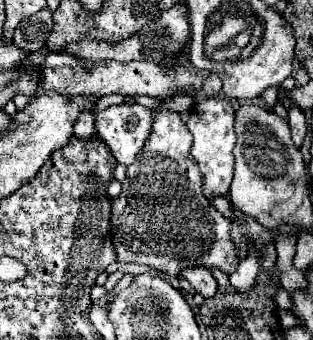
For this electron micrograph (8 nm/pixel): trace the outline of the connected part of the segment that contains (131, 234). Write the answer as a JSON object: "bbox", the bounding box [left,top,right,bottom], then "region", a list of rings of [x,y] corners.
{"bbox":[112,109,240,275],"region":[[[154,109],[154,119],[156,123],[152,125],[152,135],[148,137],[148,143],[144,145],[144,151],[140,151],[140,155],[136,155],[136,163],[132,163],[132,167],[126,169],[126,179],[122,183],[122,193],[118,199],[114,199],[112,203],[112,241],[114,241],[114,249],[118,253],[118,259],[120,261],[130,261],[130,263],[142,263],[142,265],[148,265],[160,273],[166,273],[166,275],[180,275],[182,269],[186,267],[206,267],[206,269],[220,269],[224,273],[232,274],[236,271],[236,267],[240,263],[240,257],[236,253],[236,245],[230,237],[230,227],[232,227],[232,221],[228,217],[224,217],[222,213],[216,211],[216,207],[204,197],[202,193],[202,173],[198,171],[198,163],[196,159],[192,157],[190,153],[190,147],[192,147],[192,135],[190,131],[186,129],[186,125],[182,123],[180,119],[180,113],[172,113],[172,111],[164,111],[164,109]]]}

